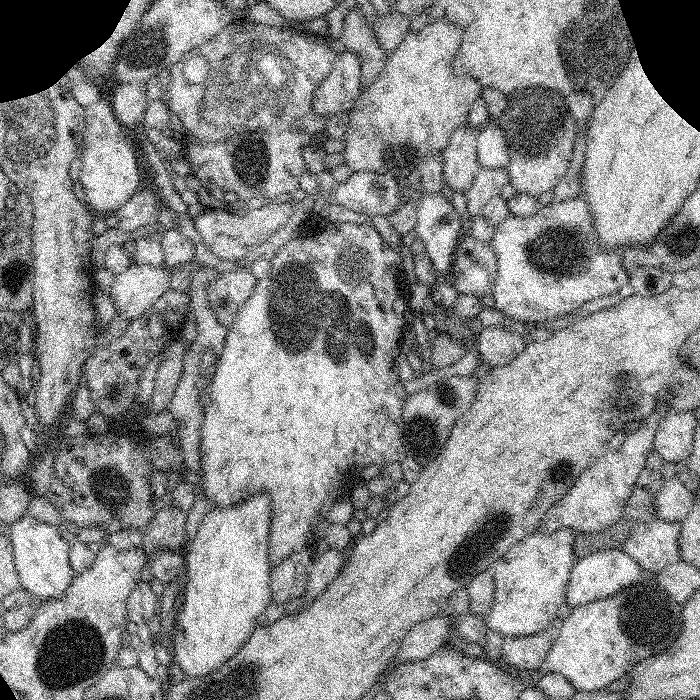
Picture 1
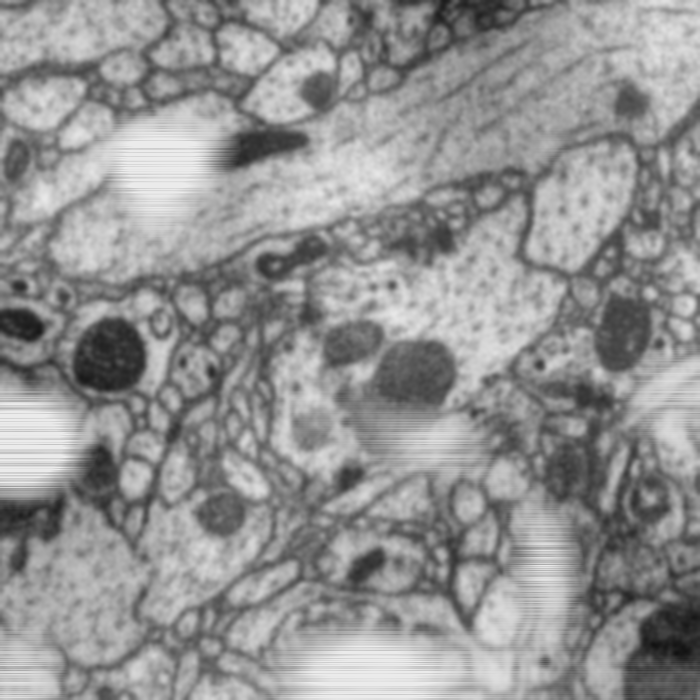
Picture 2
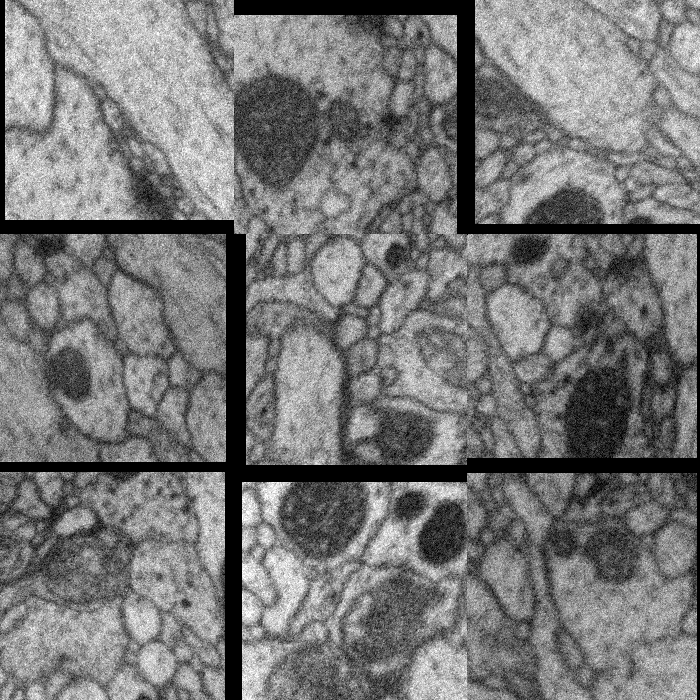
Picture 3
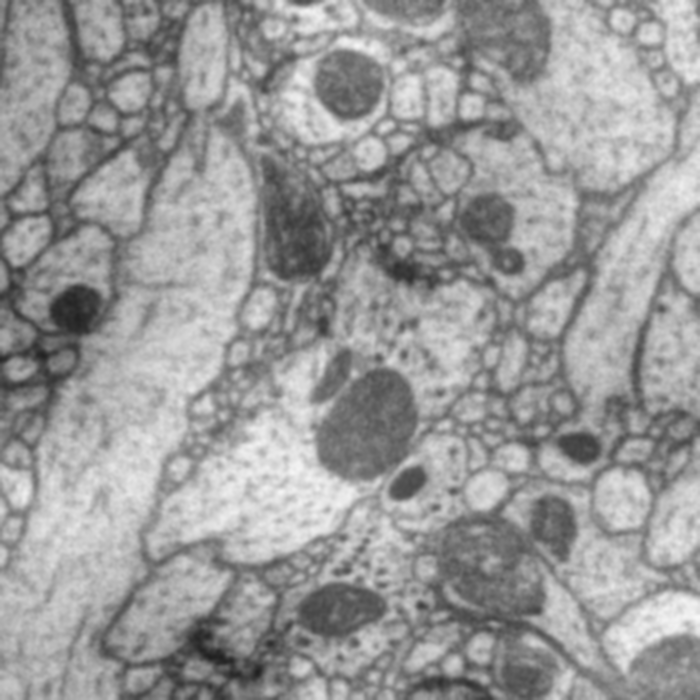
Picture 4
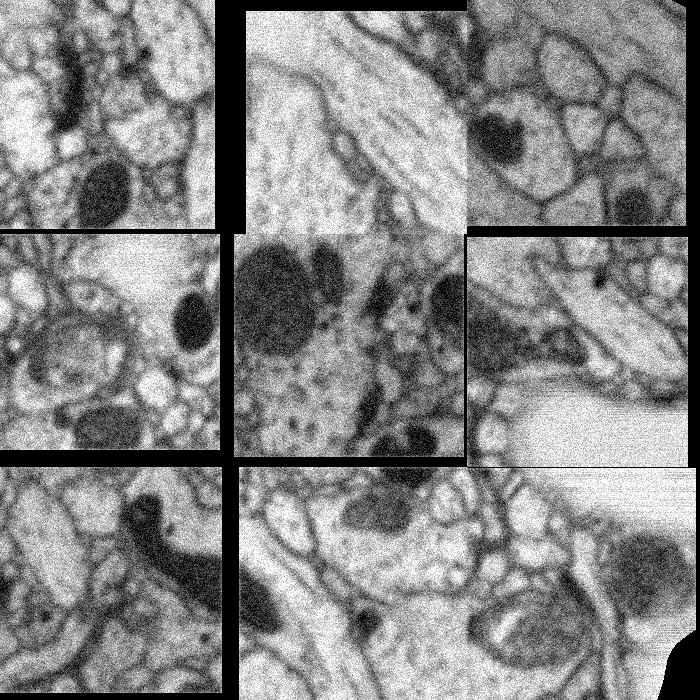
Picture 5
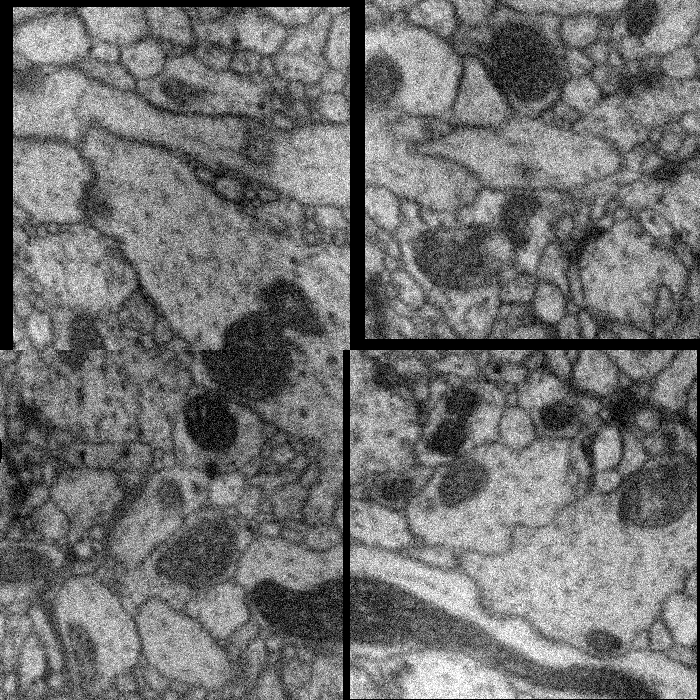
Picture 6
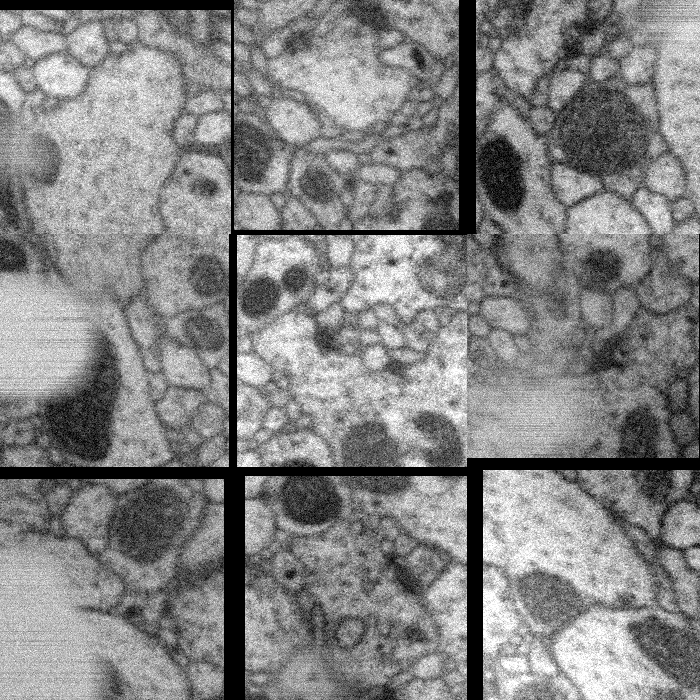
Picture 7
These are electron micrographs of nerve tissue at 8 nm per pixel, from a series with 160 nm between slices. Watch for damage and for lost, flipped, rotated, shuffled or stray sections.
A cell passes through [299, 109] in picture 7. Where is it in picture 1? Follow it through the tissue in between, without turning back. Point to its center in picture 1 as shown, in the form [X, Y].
[540, 133]

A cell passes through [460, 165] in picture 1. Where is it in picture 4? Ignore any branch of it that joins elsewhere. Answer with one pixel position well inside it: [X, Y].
[450, 171]

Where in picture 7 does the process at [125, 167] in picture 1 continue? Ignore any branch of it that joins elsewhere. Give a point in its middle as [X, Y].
[87, 516]

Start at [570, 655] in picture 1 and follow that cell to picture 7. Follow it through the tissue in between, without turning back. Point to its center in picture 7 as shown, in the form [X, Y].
[694, 249]

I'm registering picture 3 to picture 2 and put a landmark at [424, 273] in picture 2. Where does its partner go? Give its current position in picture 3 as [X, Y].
[340, 35]

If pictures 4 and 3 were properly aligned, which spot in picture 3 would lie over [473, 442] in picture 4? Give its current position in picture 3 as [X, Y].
[193, 647]

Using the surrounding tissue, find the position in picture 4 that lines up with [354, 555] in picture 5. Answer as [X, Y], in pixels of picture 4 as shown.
[540, 248]

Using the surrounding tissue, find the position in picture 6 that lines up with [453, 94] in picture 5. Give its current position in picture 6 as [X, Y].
[277, 100]

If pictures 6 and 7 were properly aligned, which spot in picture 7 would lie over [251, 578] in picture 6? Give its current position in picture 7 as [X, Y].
[119, 462]

